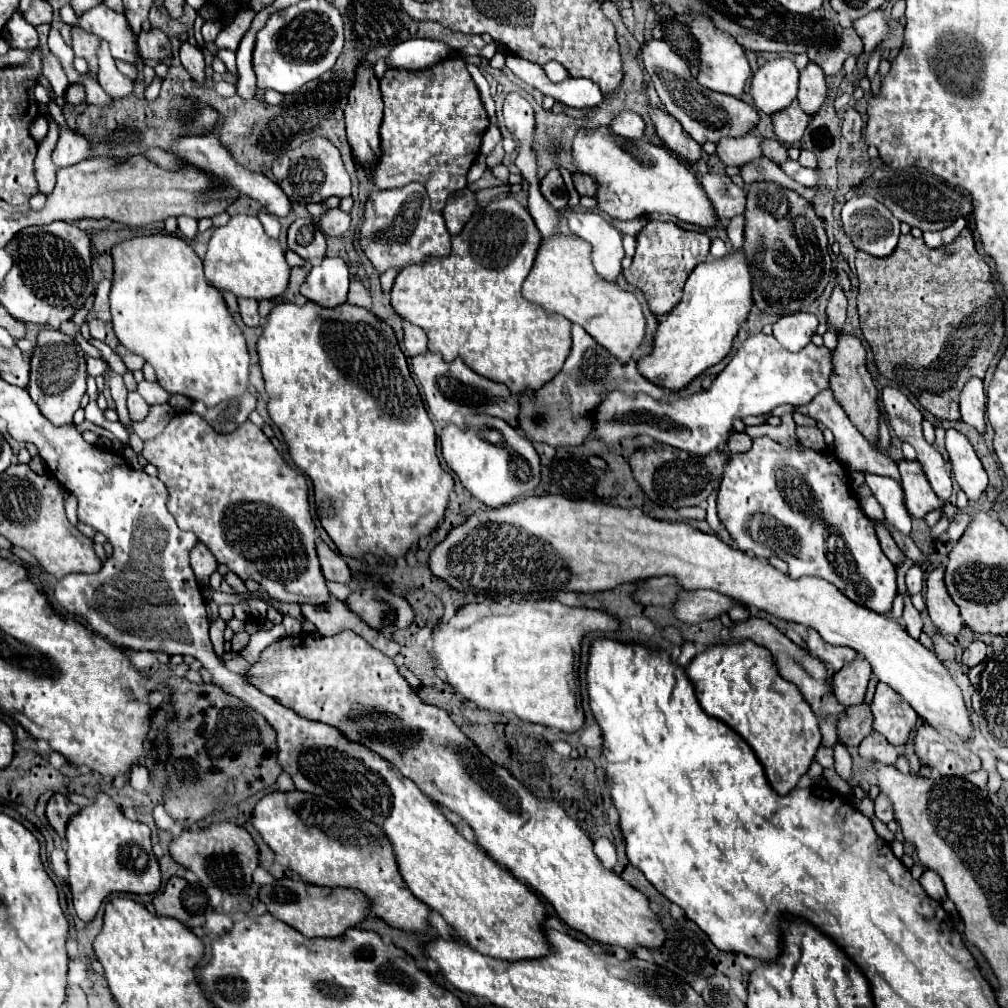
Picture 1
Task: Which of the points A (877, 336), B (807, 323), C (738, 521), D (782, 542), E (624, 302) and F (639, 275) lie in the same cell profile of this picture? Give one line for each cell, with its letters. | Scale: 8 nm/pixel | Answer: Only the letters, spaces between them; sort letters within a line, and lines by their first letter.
A
B
C D
E
F

